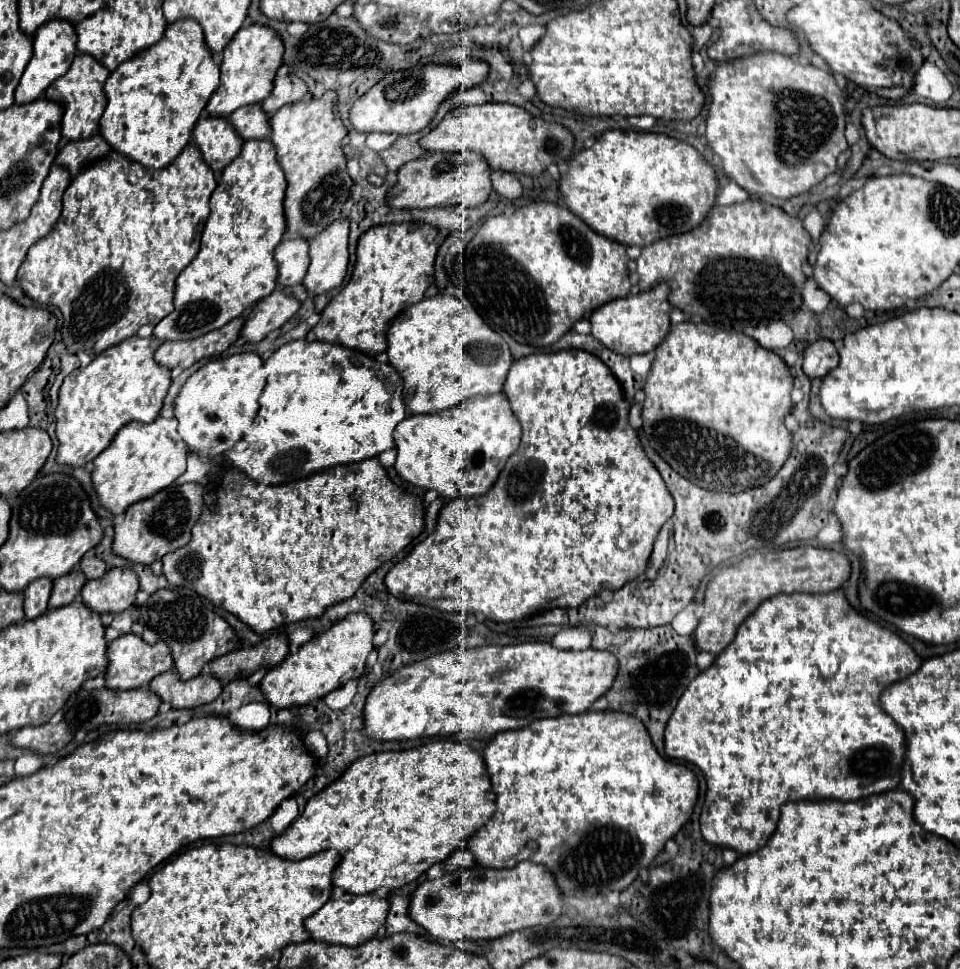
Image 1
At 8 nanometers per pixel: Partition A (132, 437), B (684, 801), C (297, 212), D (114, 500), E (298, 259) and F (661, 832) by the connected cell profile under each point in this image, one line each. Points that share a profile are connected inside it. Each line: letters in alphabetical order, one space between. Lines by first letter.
A D
B F
C
E

